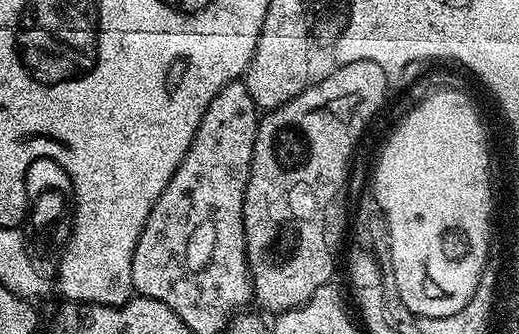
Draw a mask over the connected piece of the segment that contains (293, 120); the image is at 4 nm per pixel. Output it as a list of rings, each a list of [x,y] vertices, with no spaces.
[[[353,61],[352,63],[340,63],[334,68],[336,71],[331,71],[323,80],[318,83],[318,81],[312,82],[309,86],[303,90],[300,95],[293,97],[293,101],[289,101],[285,105],[281,105],[277,109],[266,112],[259,120],[259,128],[257,129],[257,141],[253,145],[253,161],[251,162],[251,168],[249,169],[249,185],[245,189],[245,205],[243,206],[243,224],[245,225],[245,249],[247,250],[247,268],[251,274],[251,289],[253,292],[254,302],[260,303],[267,311],[275,311],[274,313],[282,313],[284,311],[292,311],[294,307],[299,307],[302,303],[307,303],[309,297],[313,297],[313,293],[317,293],[317,289],[321,289],[321,285],[332,282],[333,276],[331,274],[335,271],[335,259],[331,256],[331,247],[327,244],[327,215],[329,219],[329,212],[331,211],[331,202],[333,201],[333,196],[335,196],[335,189],[339,186],[340,180],[344,176],[344,163],[347,163],[348,151],[351,151],[351,145],[355,142],[356,135],[359,134],[360,127],[363,127],[364,120],[367,119],[369,115],[372,114],[375,107],[384,106],[382,102],[383,89],[384,89],[384,79],[381,69],[381,65],[377,65],[374,61]]]

